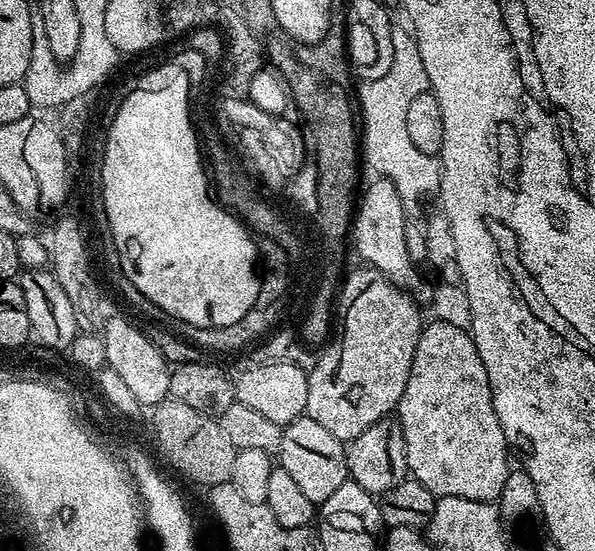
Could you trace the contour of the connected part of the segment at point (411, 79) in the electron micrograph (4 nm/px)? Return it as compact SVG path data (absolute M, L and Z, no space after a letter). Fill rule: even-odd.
M397 26L392 32L394 61L382 77L365 80L358 93L358 105L362 107L362 157L379 178L388 179L398 191L405 214L412 218L422 209L426 195L437 194L440 189L440 162L433 156L414 147L408 134L408 108L415 97L429 92L426 67L418 53L415 34L407 26Z

